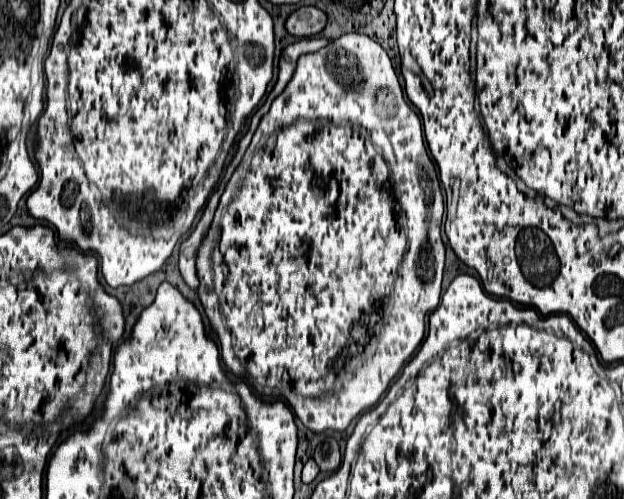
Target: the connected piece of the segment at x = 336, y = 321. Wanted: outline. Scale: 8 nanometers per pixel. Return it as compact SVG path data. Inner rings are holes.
M345 34L345 36L337 38L337 40L333 40L327 48L321 48L319 52L305 54L305 56L299 58L295 76L291 78L287 88L281 92L281 96L277 96L273 100L271 110L261 118L259 128L255 132L255 138L252 139L243 160L226 185L214 213L213 221L201 244L199 258L197 258L197 272L199 272L199 280L201 280L201 286L199 286L197 292L199 292L201 304L205 308L205 314L207 314L209 322L211 322L213 330L217 332L219 346L221 346L221 356L223 356L223 362L227 364L227 368L231 368L231 372L235 372L239 376L245 376L245 368L247 368L249 376L253 378L253 382L257 386L269 386L269 388L275 388L275 390L299 392L303 396L303 404L295 404L297 406L297 418L313 432L323 432L327 428L343 432L351 424L353 418L357 418L361 412L373 408L381 400L385 390L389 388L391 380L399 374L403 364L413 356L413 352L423 342L427 314L433 308L437 308L437 304L440 302L443 266L445 266L446 258L446 247L443 246L443 240L441 240L441 221L445 212L444 195L435 171L435 163L429 158L427 148L425 148L421 120L409 108L409 104L405 102L399 80L397 80L397 74L393 70L393 64L389 60L387 52L367 36ZM315 120L331 120L335 124L315 124ZM351 124L361 124L371 136L367 136L367 132L363 132L363 128L351 128ZM391 284L395 284L393 286L393 308L391 308L391 304L375 304L375 308L373 308L375 300L383 300L385 296L391 294ZM375 344L377 344L377 348L375 348L375 352L371 356L367 356L367 364L361 364L363 360L355 360L355 358L365 358L365 352L369 352ZM339 356L343 360L343 370L351 362L359 364L359 368L355 368L355 372L351 372L351 376L347 376L341 382L341 386L337 386L339 366L341 366L341 364L337 364Z

